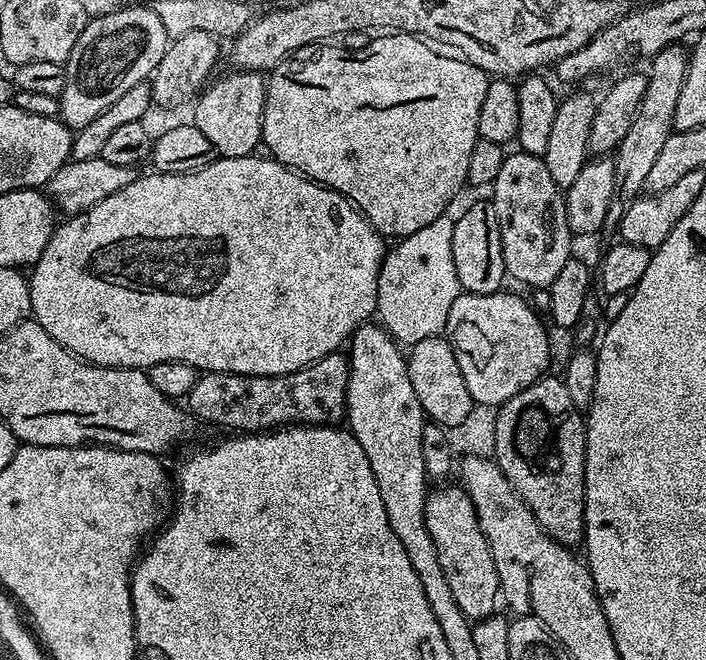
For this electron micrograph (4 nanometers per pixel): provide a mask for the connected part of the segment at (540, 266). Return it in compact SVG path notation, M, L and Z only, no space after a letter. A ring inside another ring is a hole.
M513 150L505 155L502 170L498 170L498 178L490 185L491 192L490 202L498 214L505 273L528 284L529 289L547 288L573 255L574 237L566 222L565 189L550 178L544 159Z

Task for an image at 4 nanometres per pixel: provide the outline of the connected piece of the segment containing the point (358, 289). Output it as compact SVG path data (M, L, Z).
M264 154L220 156L193 172L157 172L152 170L149 173L149 176L144 176L144 174L137 175L136 180L130 182L130 186L122 186L122 190L118 190L118 194L110 194L110 198L102 198L102 202L98 202L98 206L90 206L90 210L69 215L65 219L68 221L65 224L63 221L56 231L52 233L50 242L46 242L46 250L42 250L42 258L38 258L38 262L31 265L30 283L28 285L30 302L32 303L31 315L42 326L42 330L46 330L46 334L50 334L50 338L54 338L54 342L58 342L73 356L79 356L80 359L86 360L90 364L97 364L103 368L138 368L147 370L153 368L158 362L186 362L201 373L233 372L234 374L246 374L247 376L281 376L282 374L290 374L303 368L309 368L312 364L317 364L322 358L326 358L330 353L337 351L341 347L339 344L343 340L345 343L361 324L369 323L376 316L378 274L382 270L382 264L386 255L386 240L385 237L377 232L376 227L360 213L360 209L351 200L344 197L341 192L336 192L325 184L318 184L315 180L310 180L308 177L300 175L293 168L279 164L279 162Z

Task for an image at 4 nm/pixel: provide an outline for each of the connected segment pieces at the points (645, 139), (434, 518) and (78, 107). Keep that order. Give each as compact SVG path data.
M677 42L666 46L656 56L651 57L652 69L646 72L645 94L641 105L626 133L626 138L614 149L611 157L614 162L614 194L610 208L606 214L604 228L616 230L620 227L620 219L633 200L644 192L644 183L654 161L665 144L666 138L674 131L674 109L678 106L678 94L682 94L682 82L686 82L689 49Z
M440 486L437 490L429 491L428 501L424 507L426 514L426 530L430 530L430 538L434 538L434 550L438 550L438 563L442 565L442 574L446 574L446 583L449 584L450 590L454 593L454 602L458 602L458 610L462 610L462 614L466 614L469 621L475 622L484 619L485 616L493 615L497 611L496 600L498 604L498 597L501 595L500 579L498 578L498 570L494 566L494 554L490 554L488 549L488 538L482 534L482 526L478 526L478 518L474 506L470 502L468 493L464 491L463 487L455 486L456 488L444 488L448 486Z
M120 6L115 12L104 17L89 19L82 30L70 58L63 65L64 89L59 96L60 114L69 128L85 128L106 106L111 106L134 86L145 83L156 71L162 54L166 54L170 41L166 26L162 26L155 7L125 8Z

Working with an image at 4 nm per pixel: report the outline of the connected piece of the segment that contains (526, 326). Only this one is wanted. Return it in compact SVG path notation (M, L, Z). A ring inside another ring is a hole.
M507 290L490 294L461 294L454 306L450 306L446 339L454 350L454 358L458 358L458 367L462 369L462 378L466 378L466 387L470 389L473 405L504 404L549 371L548 332L540 320L543 320L541 313L525 297L523 300Z

